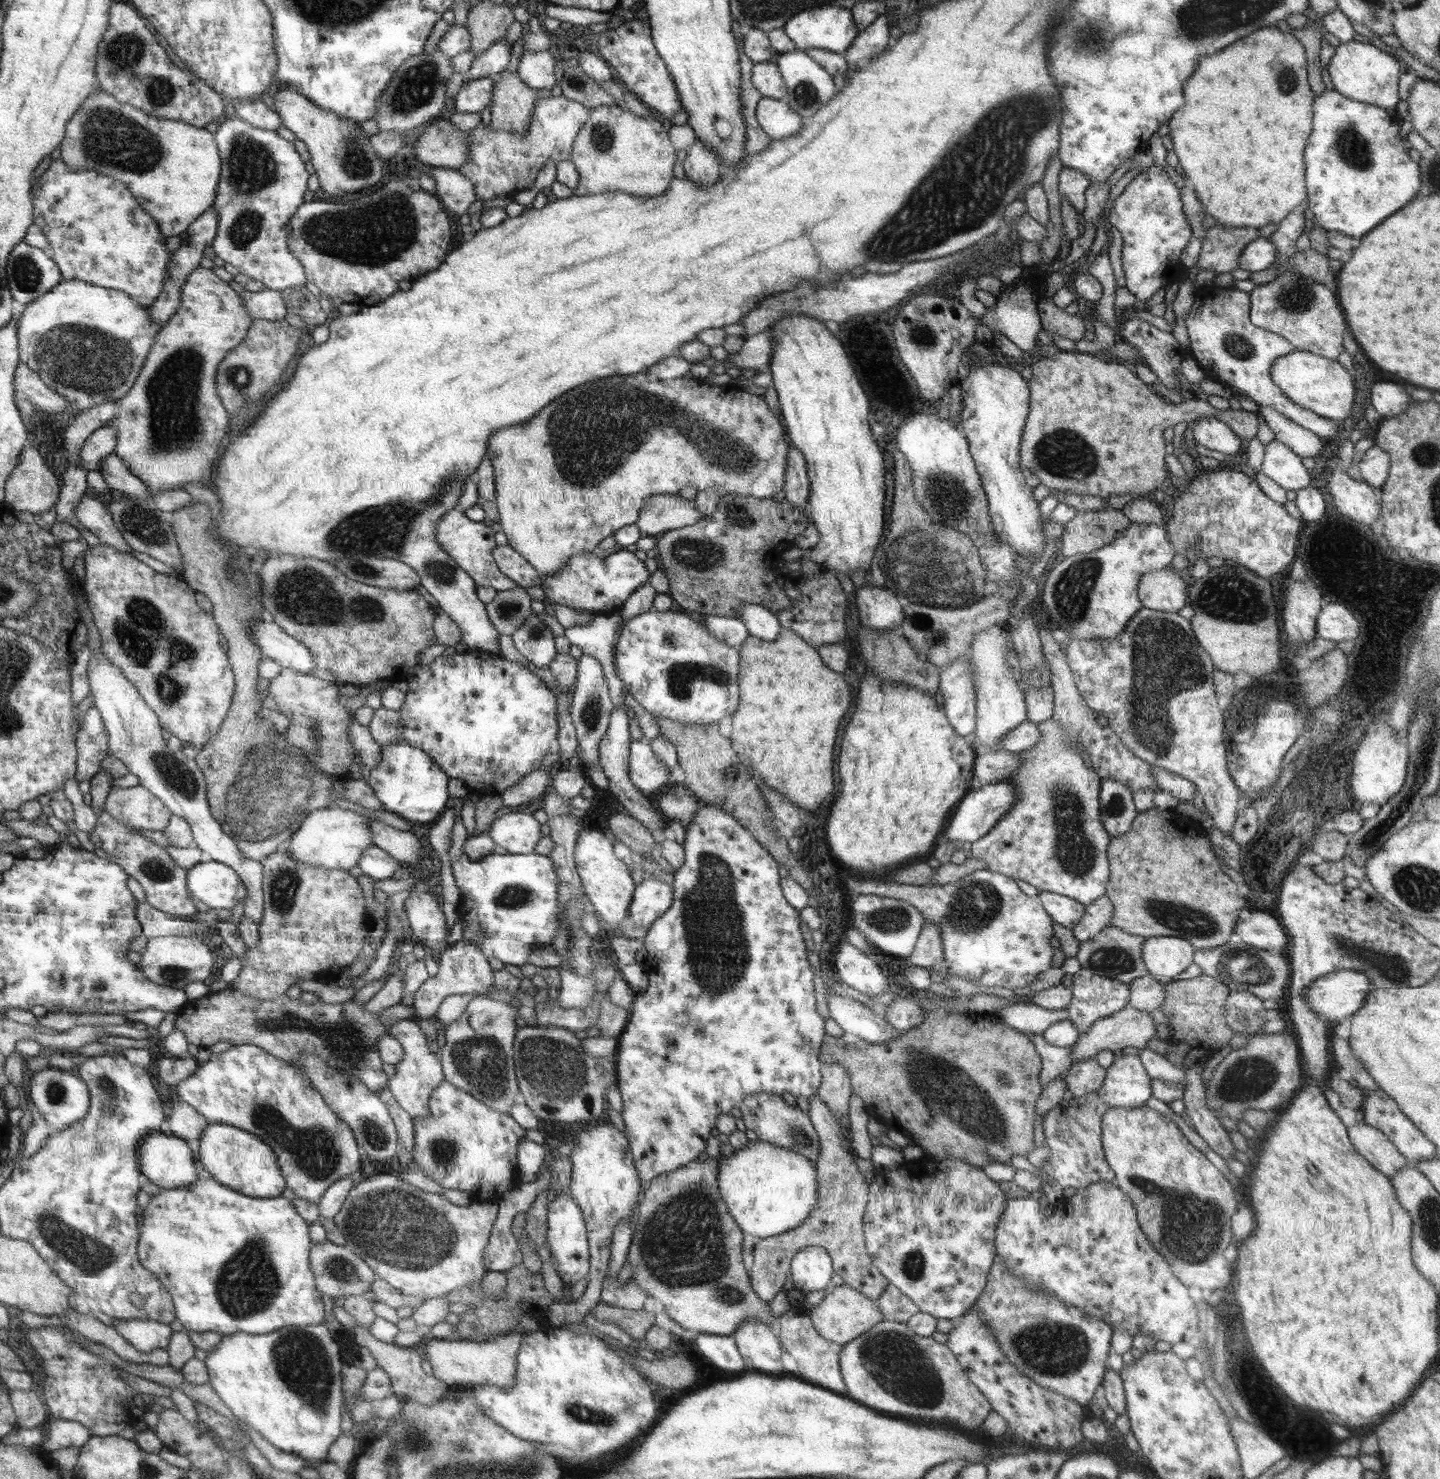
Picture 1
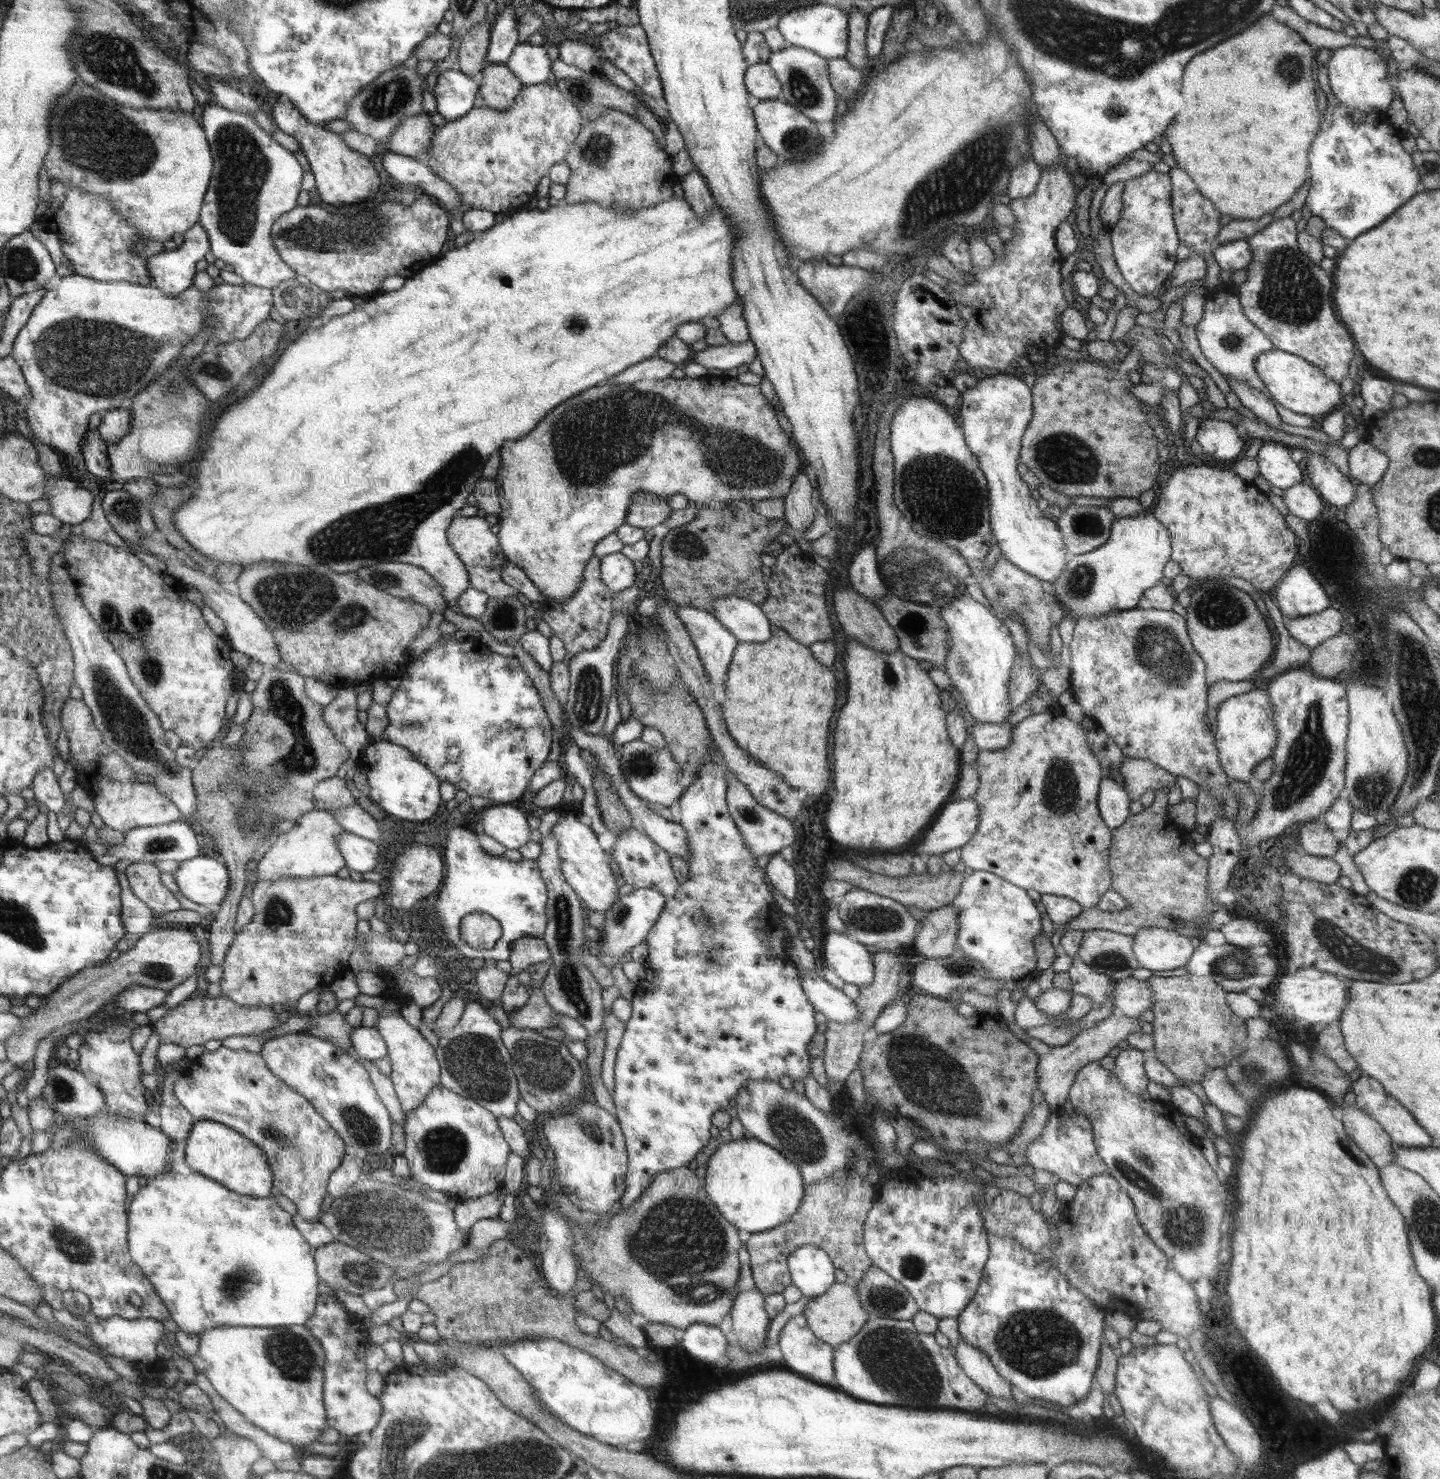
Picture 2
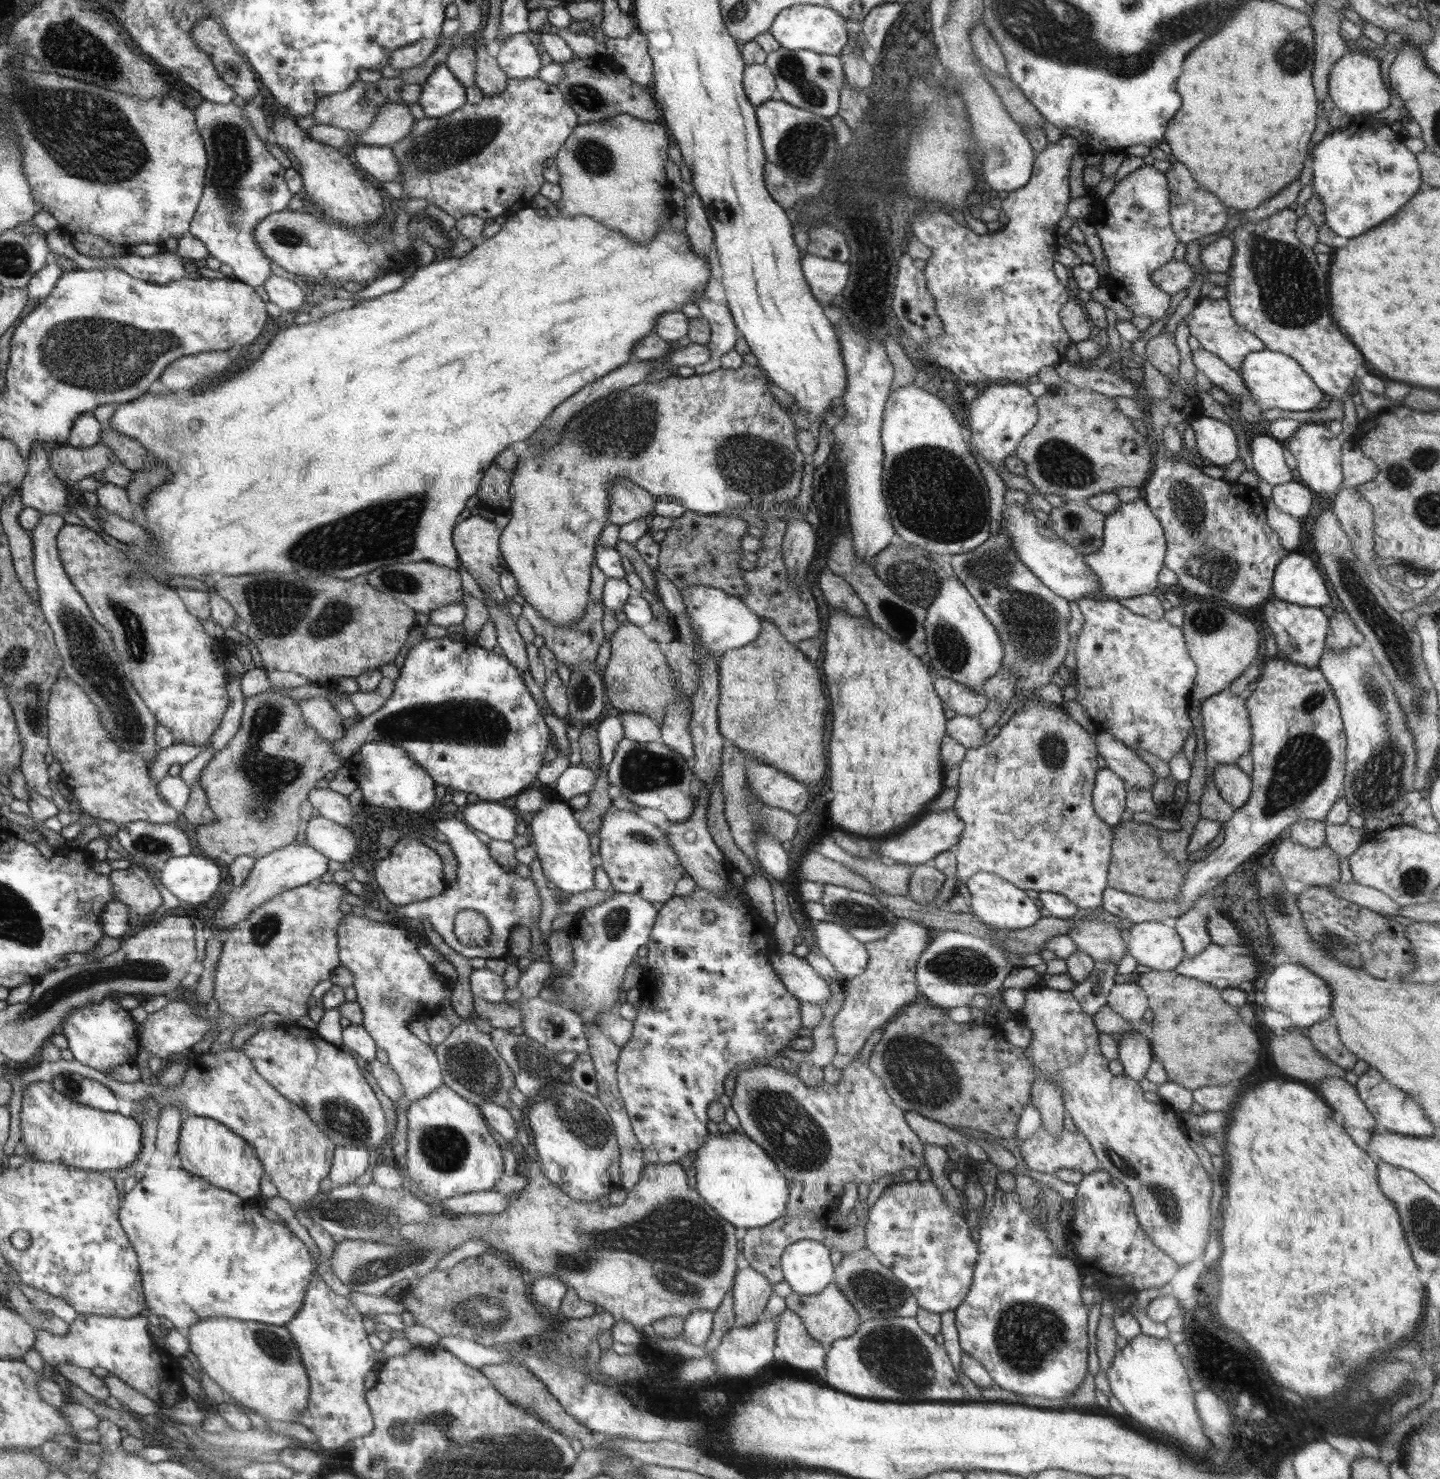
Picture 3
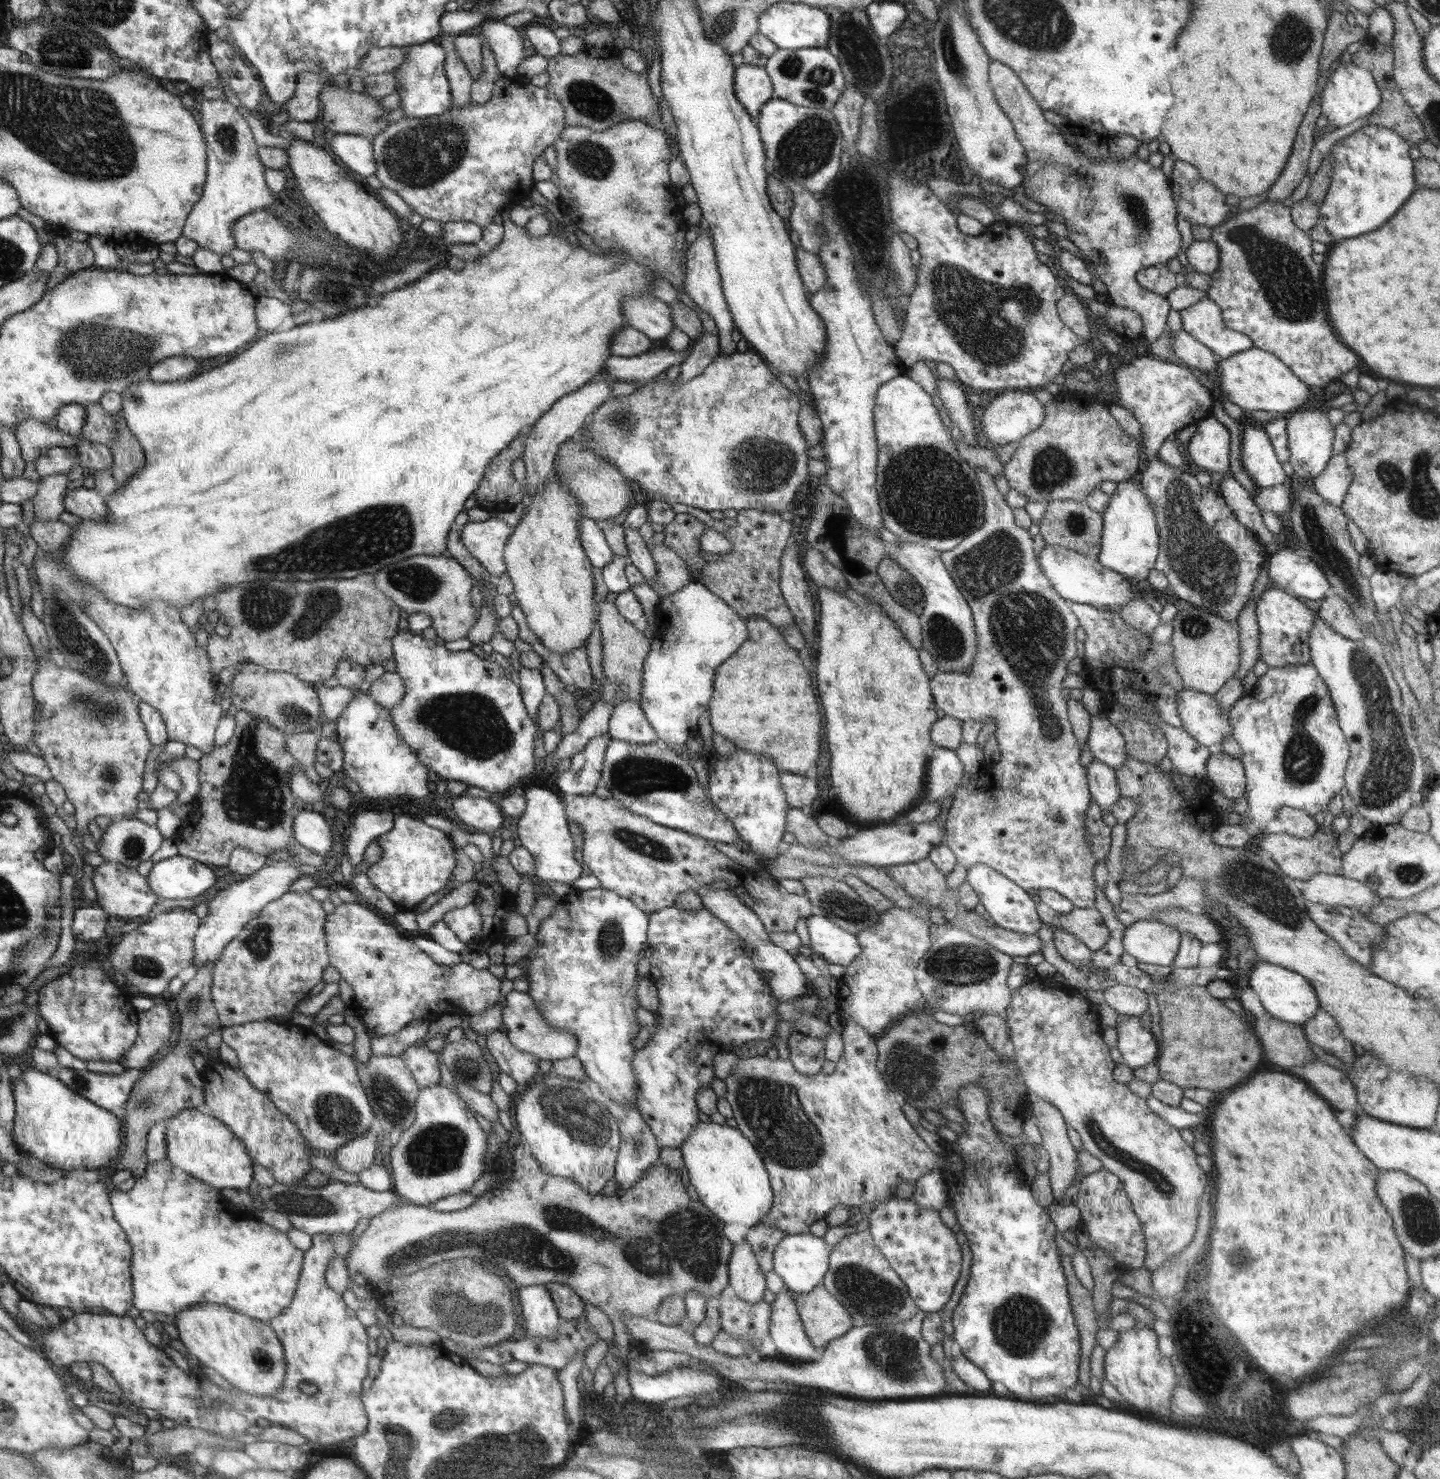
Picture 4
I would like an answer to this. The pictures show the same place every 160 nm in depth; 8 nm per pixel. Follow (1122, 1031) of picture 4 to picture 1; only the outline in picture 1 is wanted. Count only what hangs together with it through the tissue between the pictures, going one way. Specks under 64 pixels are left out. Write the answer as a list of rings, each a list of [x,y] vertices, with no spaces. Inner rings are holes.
[[[1123,1054],[1120,1058],[1115,1058],[1112,1066],[1107,1068],[1104,1083],[1096,1093],[1079,1098],[1073,1097],[1070,1100],[1062,1099],[1056,1108],[1053,1108],[1047,1116],[1043,1117],[1045,1142],[1050,1148],[1050,1156],[1042,1162],[1042,1170],[1046,1174],[1050,1174],[1057,1183],[1061,1184],[1062,1188],[1072,1187],[1078,1191],[1086,1188],[1089,1184],[1100,1181],[1114,1183],[1114,1171],[1106,1163],[1101,1145],[1101,1118],[1112,1107],[1136,1108],[1146,1105],[1146,1101],[1152,1096],[1151,1080],[1138,1055]]]

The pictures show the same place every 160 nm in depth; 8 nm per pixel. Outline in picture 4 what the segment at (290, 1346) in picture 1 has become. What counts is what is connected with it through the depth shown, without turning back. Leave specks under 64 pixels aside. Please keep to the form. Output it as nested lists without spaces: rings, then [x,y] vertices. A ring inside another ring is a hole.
[[[196,1304],[176,1314],[174,1323],[187,1352],[194,1354],[201,1366],[213,1368],[234,1388],[264,1398],[283,1387],[287,1372],[283,1343],[269,1323],[220,1304]]]

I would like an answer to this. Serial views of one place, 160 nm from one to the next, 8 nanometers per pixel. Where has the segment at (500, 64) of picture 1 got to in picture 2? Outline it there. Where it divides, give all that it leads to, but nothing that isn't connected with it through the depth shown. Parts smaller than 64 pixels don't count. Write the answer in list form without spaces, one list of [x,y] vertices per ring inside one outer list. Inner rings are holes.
[[[508,2],[502,14],[495,17],[491,26],[491,44],[487,50],[486,66],[507,64],[512,51],[518,42],[518,18],[515,17],[515,7]]]

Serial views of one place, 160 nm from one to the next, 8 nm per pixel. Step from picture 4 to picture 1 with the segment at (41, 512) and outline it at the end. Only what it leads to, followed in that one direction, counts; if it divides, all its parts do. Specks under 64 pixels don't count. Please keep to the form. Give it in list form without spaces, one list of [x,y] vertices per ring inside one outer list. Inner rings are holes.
[[[91,653],[88,664],[88,682],[94,706],[102,717],[108,735],[108,750],[127,766],[129,772],[139,778],[139,784],[147,788],[178,817],[190,822],[195,846],[208,852],[212,860],[220,861],[235,869],[246,884],[248,896],[244,903],[244,915],[248,915],[258,926],[264,910],[263,862],[247,859],[236,846],[236,841],[223,831],[212,816],[207,799],[207,781],[195,759],[189,759],[181,750],[171,748],[163,736],[159,715],[145,702],[135,685],[124,676],[122,670],[106,655]]]

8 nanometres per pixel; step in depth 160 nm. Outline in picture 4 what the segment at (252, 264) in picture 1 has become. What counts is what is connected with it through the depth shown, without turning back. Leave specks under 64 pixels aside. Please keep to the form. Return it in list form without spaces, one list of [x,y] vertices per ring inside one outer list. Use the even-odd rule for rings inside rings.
[[[204,100],[200,104],[200,124],[208,136],[208,188],[192,208],[183,235],[220,256],[235,248],[234,225],[246,215],[260,209],[272,209],[274,194],[264,182],[264,166],[258,160],[258,146],[248,122],[226,100]]]

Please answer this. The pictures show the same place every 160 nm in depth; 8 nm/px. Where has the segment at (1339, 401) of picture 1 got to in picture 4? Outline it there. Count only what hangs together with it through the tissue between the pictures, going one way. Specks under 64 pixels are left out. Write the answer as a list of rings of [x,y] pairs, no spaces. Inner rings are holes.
[[[1252,347],[1244,352],[1237,352],[1234,356],[1227,359],[1219,359],[1217,371],[1212,376],[1219,383],[1220,404],[1224,400],[1230,400],[1240,406],[1246,414],[1254,410],[1266,410],[1266,412],[1284,412],[1289,415],[1298,411],[1310,396],[1310,389],[1297,376],[1292,374],[1279,358],[1271,352]]]

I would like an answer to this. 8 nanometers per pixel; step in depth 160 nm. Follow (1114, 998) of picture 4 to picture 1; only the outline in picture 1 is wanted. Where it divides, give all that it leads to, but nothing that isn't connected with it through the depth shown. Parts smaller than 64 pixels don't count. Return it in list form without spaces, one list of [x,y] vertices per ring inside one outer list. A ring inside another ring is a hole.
[[[1150,974],[1134,978],[1127,985],[1130,989],[1128,1006],[1136,1010],[1150,1013],[1155,1008],[1159,1008],[1166,996],[1165,985],[1156,981]]]

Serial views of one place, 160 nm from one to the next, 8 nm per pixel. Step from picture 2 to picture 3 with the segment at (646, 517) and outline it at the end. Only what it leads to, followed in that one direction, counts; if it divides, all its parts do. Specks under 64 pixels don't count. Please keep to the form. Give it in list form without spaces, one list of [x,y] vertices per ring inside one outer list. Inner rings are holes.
[[[616,479],[610,492],[610,522],[623,525],[633,520],[644,519],[655,514],[655,504],[658,500],[647,489],[628,479]]]

